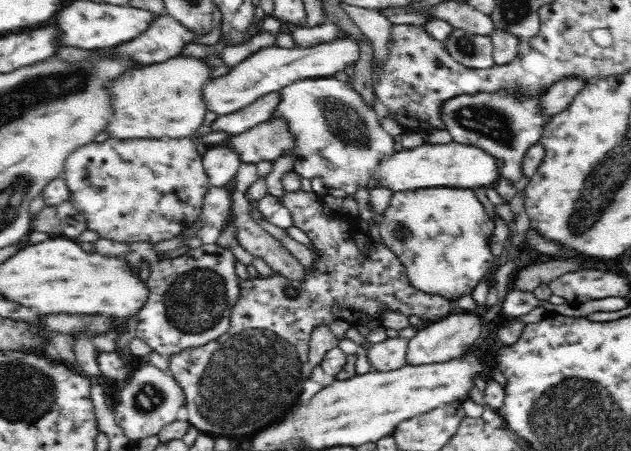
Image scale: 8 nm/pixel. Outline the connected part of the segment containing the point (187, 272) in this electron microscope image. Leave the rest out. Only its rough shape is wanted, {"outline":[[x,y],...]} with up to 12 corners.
{"outline":[[99,238],[96,250],[148,262],[136,336],[171,358],[229,330],[241,290],[231,249],[164,254]]}

